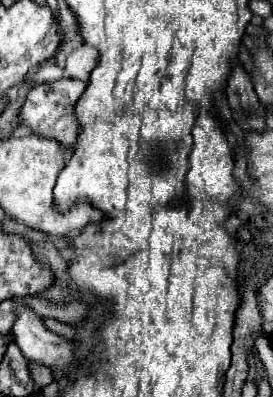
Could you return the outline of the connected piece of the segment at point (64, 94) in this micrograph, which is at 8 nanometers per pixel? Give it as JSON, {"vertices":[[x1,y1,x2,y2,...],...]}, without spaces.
{"vertices":[[62,78,62,80,54,80,54,82,34,86,28,92,28,98,18,112,18,124,28,128,36,136,56,140,64,148,72,148,76,144,78,132,76,132,76,120,72,118,70,110,74,106,74,102,78,100,80,92,84,92,84,88,86,88,86,82,72,80,72,78]]}

